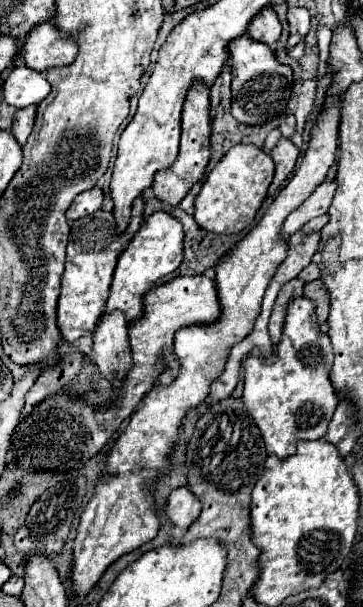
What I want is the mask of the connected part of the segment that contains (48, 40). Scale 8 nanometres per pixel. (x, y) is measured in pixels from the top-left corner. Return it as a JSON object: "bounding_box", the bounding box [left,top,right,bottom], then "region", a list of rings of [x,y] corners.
{"bounding_box":[24,21,78,71],"region":[[[52,21],[36,25],[24,43],[26,67],[34,71],[46,71],[54,65],[70,63],[78,53],[78,47],[68,37],[62,37]]]}

